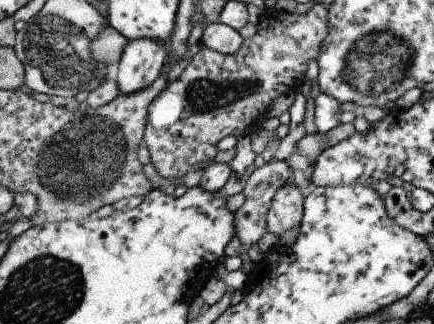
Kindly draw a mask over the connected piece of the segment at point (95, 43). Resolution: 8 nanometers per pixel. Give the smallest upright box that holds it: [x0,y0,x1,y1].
[92,23,130,66]

